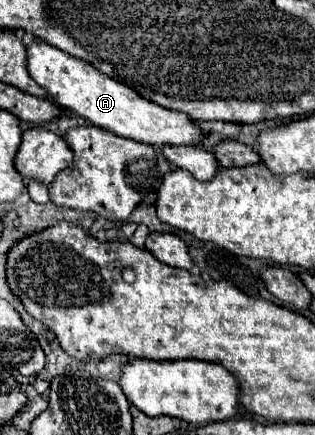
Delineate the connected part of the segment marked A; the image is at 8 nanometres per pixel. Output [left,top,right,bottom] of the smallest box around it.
[27,40,205,146]

